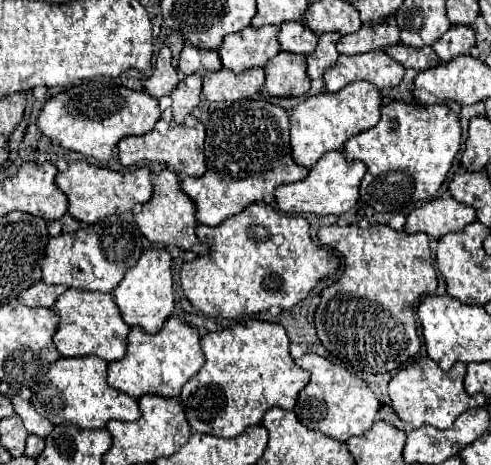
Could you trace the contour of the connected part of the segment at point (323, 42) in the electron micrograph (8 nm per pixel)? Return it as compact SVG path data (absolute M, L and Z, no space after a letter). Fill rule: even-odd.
M326 32L326 34L318 36L318 46L316 46L314 54L310 54L306 58L310 80L322 78L324 70L334 66L334 62L338 60L338 52L336 52L336 42L338 40L340 40L340 34L336 34L336 32Z

